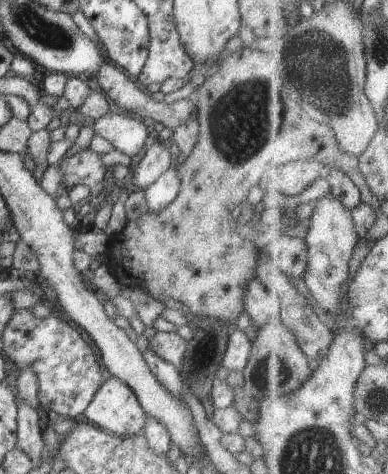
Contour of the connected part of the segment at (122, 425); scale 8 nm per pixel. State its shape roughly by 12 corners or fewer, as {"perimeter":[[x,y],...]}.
{"perimeter":[[112,376],[82,419],[109,433],[140,434],[148,416]]}

